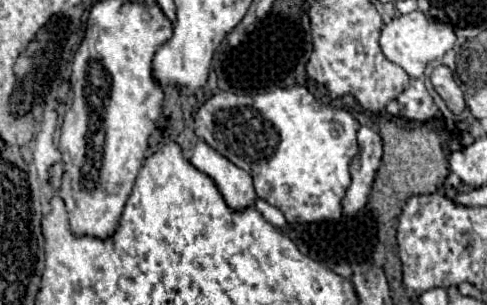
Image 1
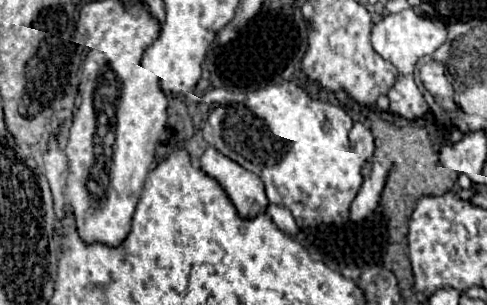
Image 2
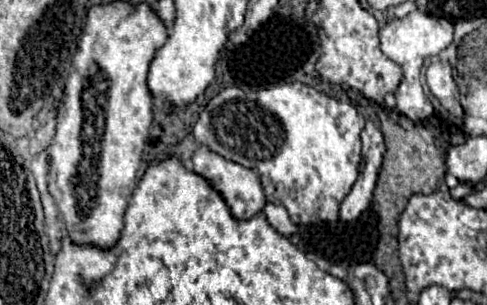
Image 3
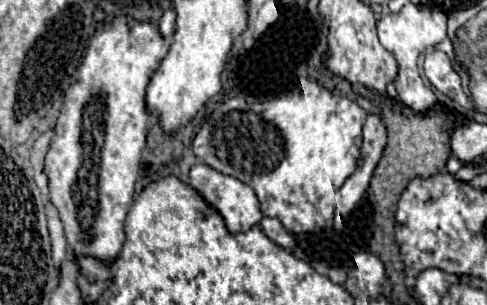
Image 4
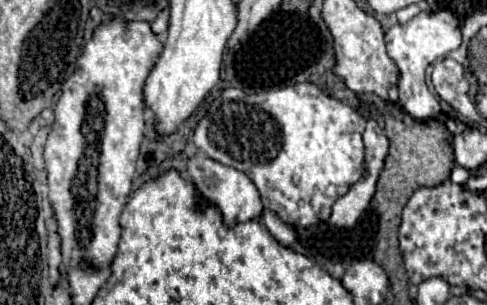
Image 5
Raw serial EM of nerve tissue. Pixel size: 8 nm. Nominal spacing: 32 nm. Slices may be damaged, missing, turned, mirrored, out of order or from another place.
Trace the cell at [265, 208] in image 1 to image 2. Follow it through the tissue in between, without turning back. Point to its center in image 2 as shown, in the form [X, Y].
[284, 221]

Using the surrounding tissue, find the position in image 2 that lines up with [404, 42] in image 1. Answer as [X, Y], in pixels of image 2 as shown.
[394, 39]

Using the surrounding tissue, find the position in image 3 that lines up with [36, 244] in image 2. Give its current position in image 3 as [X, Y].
[27, 239]

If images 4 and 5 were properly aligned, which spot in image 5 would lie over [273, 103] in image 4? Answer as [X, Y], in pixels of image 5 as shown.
[267, 95]

